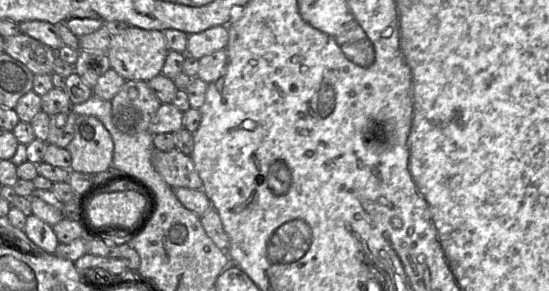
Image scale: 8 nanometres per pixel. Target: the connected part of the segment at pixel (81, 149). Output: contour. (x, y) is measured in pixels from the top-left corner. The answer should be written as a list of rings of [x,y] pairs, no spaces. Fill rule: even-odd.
[[[77,115],[74,137],[66,148],[71,155],[70,171],[96,174],[113,165],[113,139],[95,116]]]

